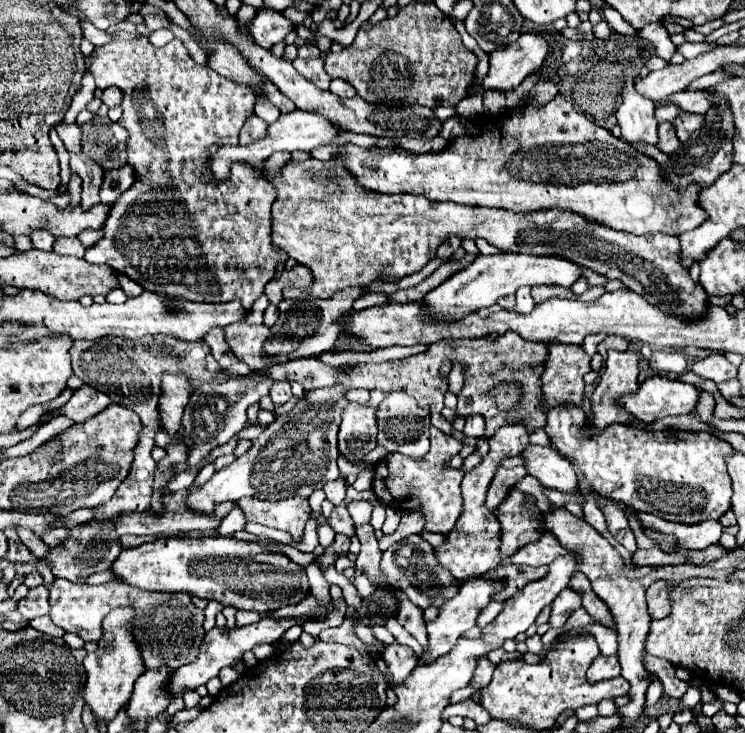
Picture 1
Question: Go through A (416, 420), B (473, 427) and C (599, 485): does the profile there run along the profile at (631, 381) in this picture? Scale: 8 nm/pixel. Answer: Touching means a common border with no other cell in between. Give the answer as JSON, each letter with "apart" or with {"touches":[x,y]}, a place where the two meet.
{"A":"apart","B":"apart","C":{"touches":[604,428]}}

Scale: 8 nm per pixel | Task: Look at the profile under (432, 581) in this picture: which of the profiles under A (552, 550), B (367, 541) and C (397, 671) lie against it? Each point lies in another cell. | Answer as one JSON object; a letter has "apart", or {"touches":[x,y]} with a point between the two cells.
{"A":"apart","B":{"touches":[380,568]},"C":"apart"}

